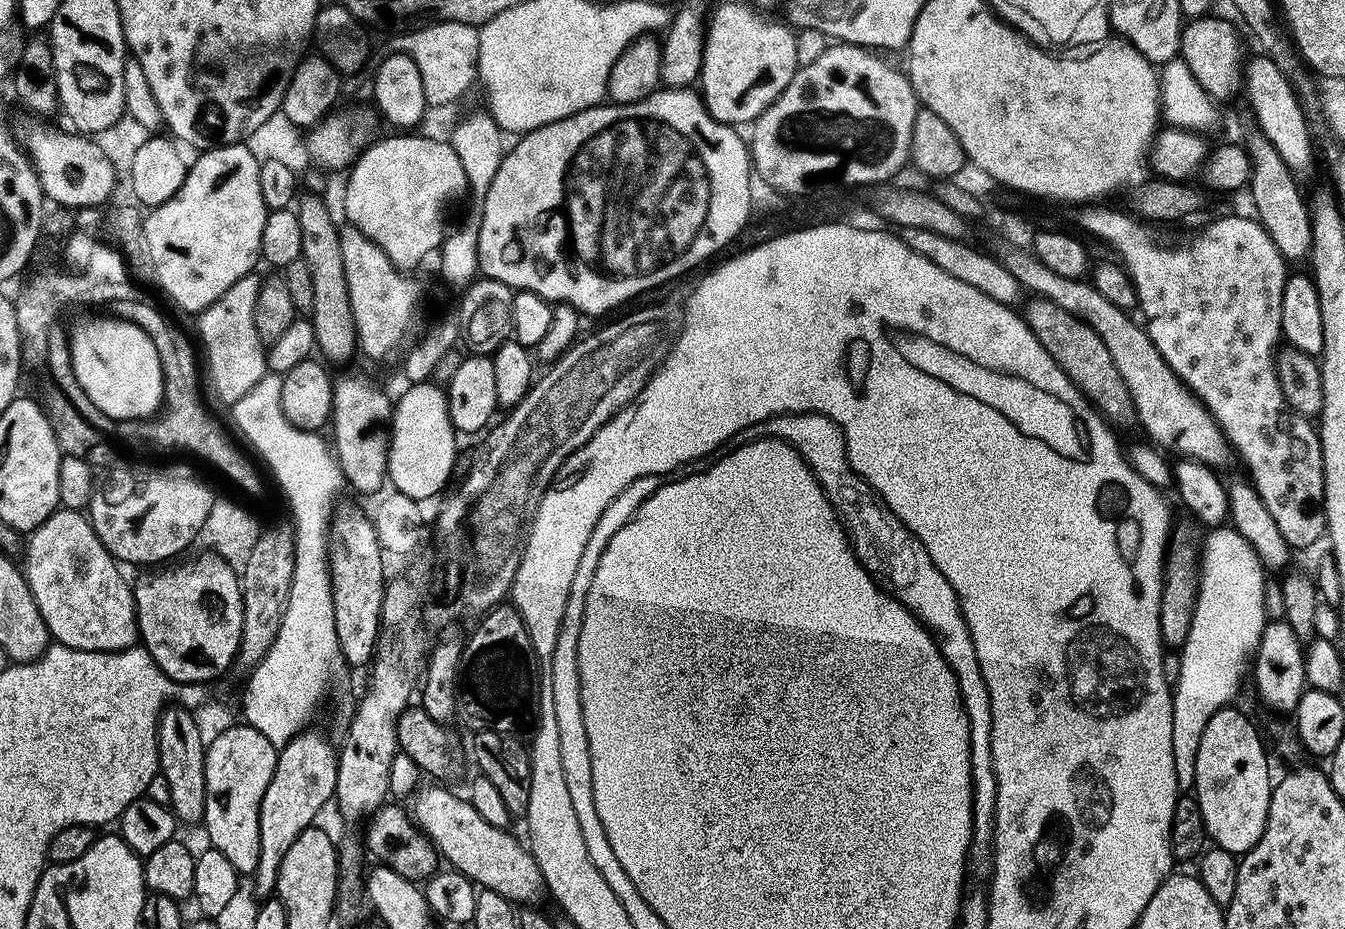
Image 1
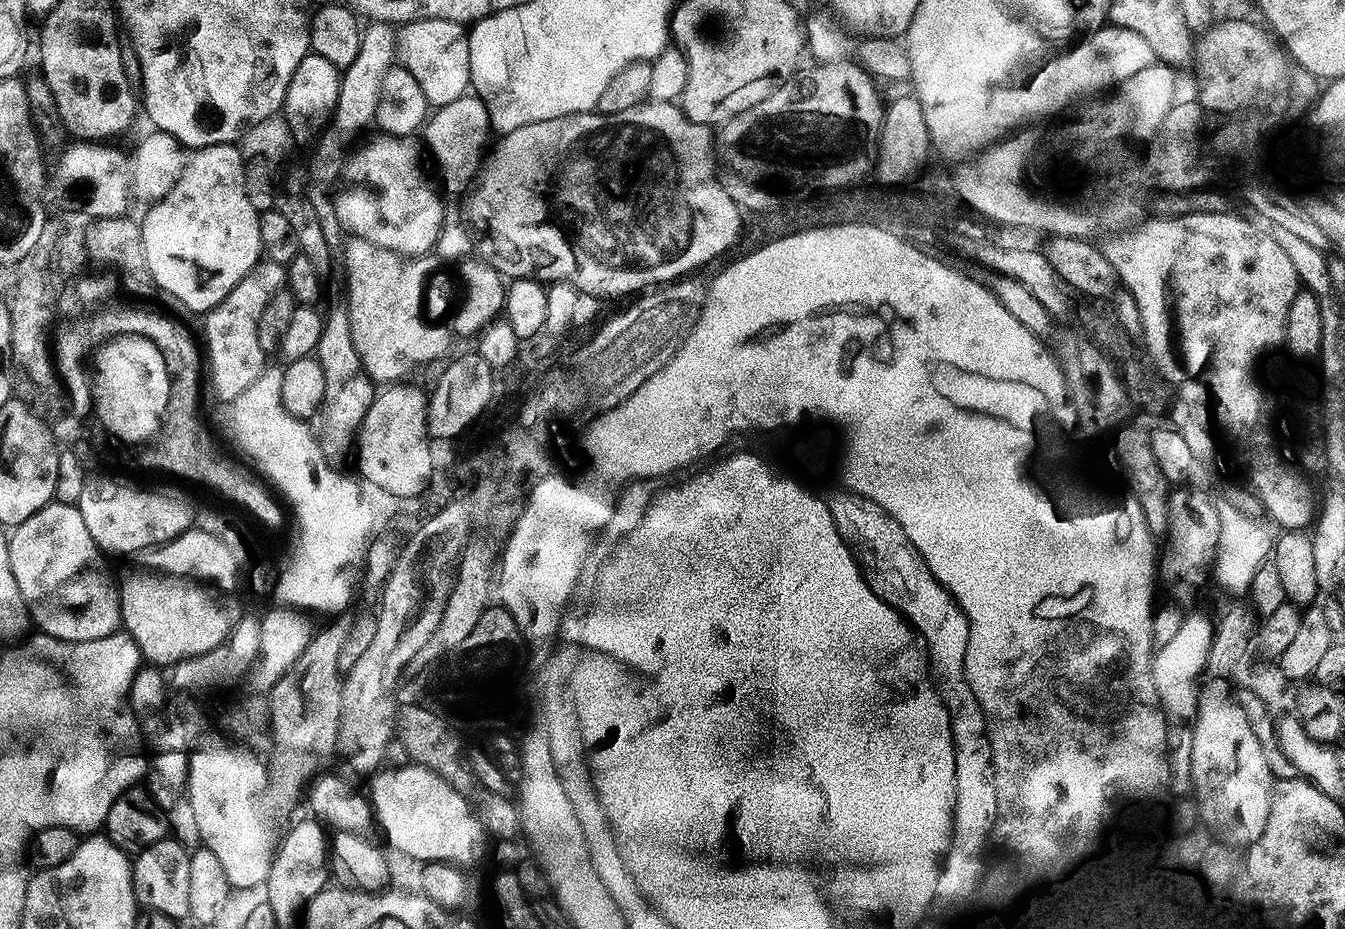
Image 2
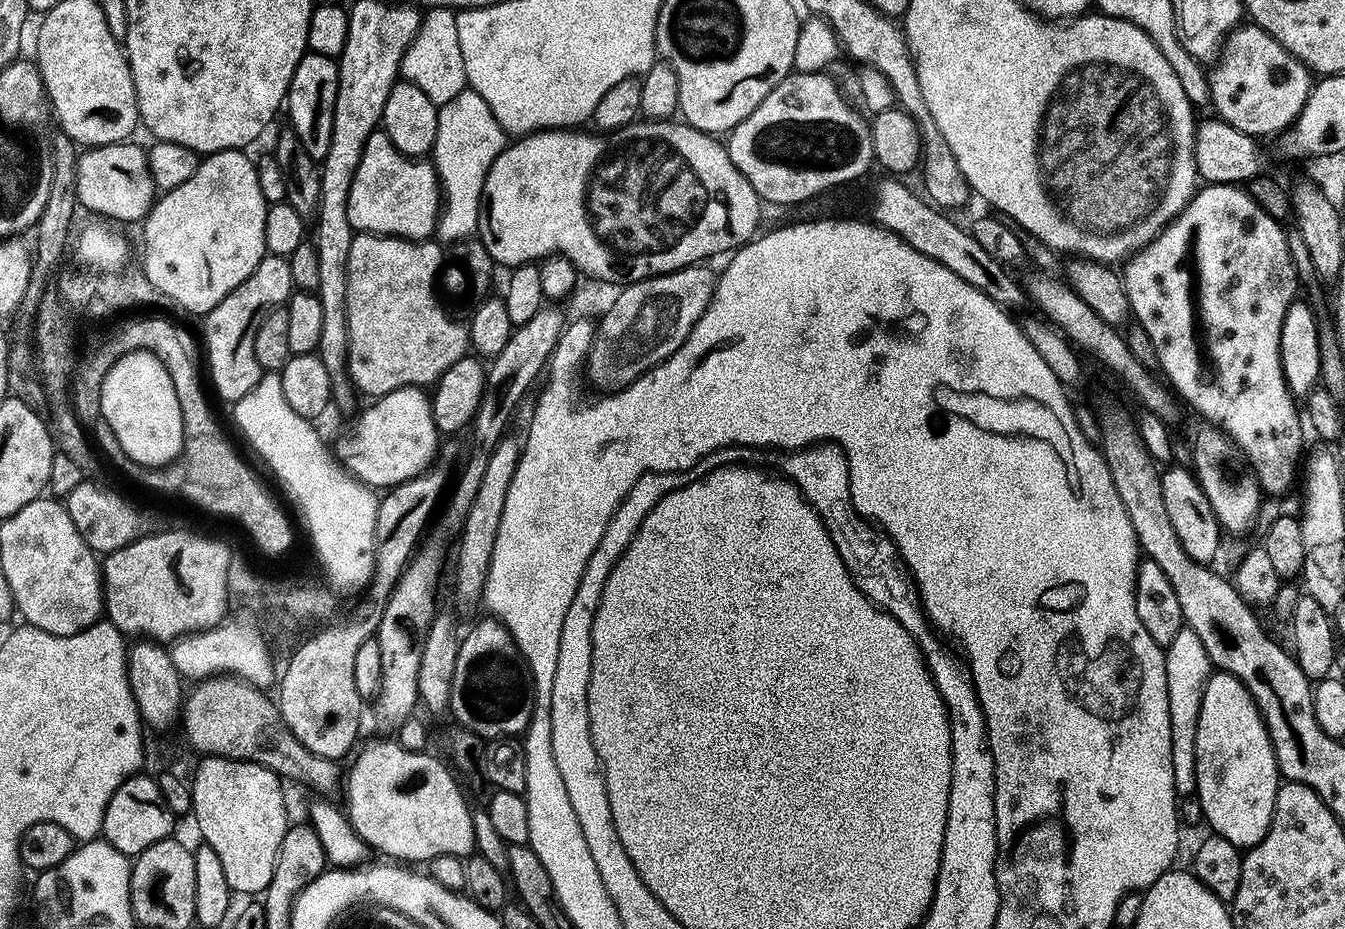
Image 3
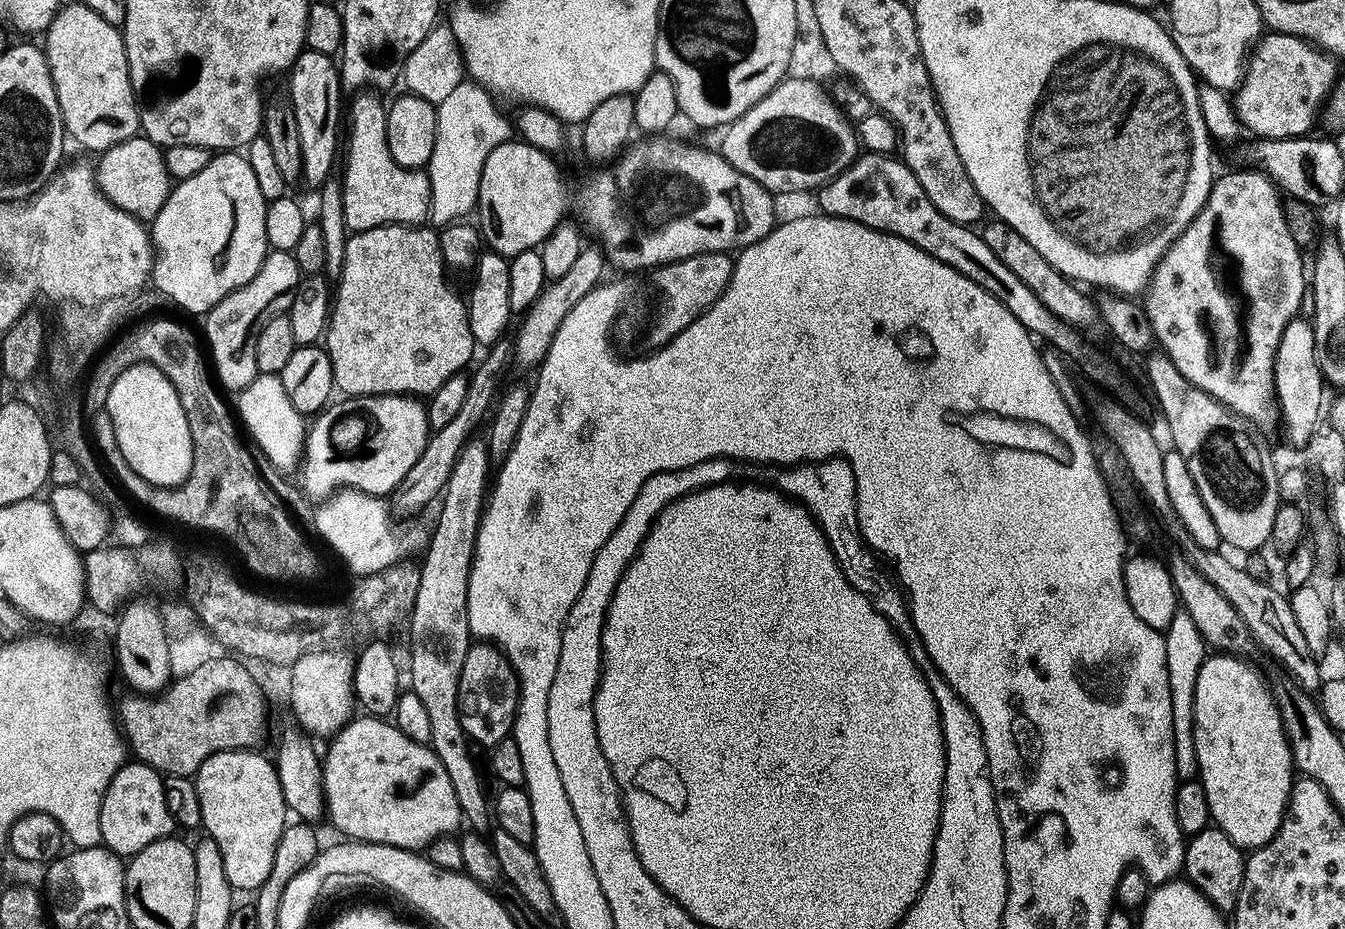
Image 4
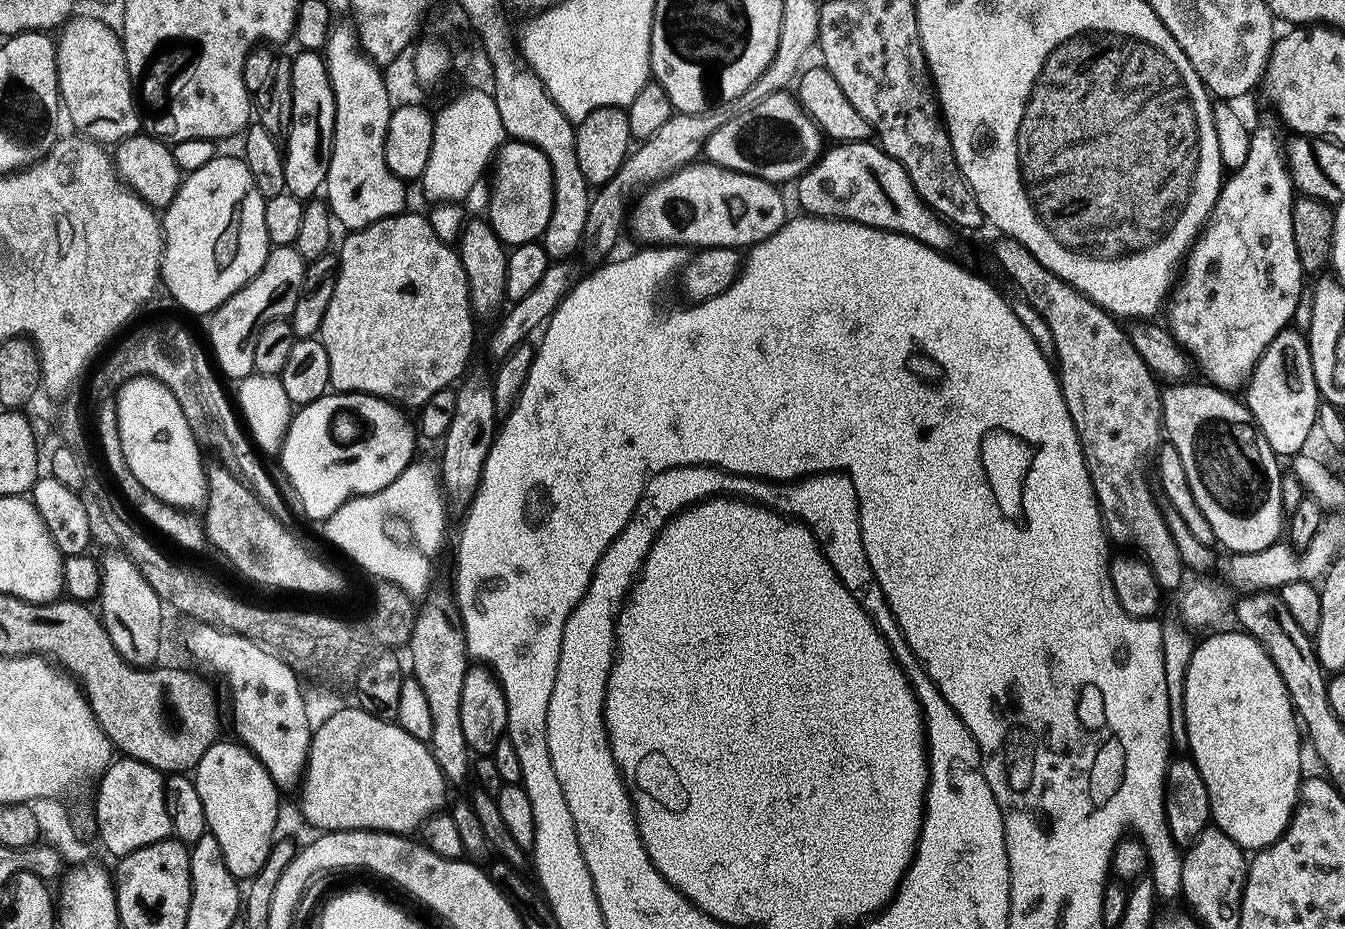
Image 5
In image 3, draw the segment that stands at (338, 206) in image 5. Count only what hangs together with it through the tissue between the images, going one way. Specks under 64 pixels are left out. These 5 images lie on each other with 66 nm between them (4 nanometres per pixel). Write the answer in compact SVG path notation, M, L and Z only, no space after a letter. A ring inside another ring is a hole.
M383 130L372 132L350 186L348 217L352 229L357 233L375 232L377 236L400 236L403 240L426 240L435 233L441 209L441 184L434 164L424 158L403 156Z

